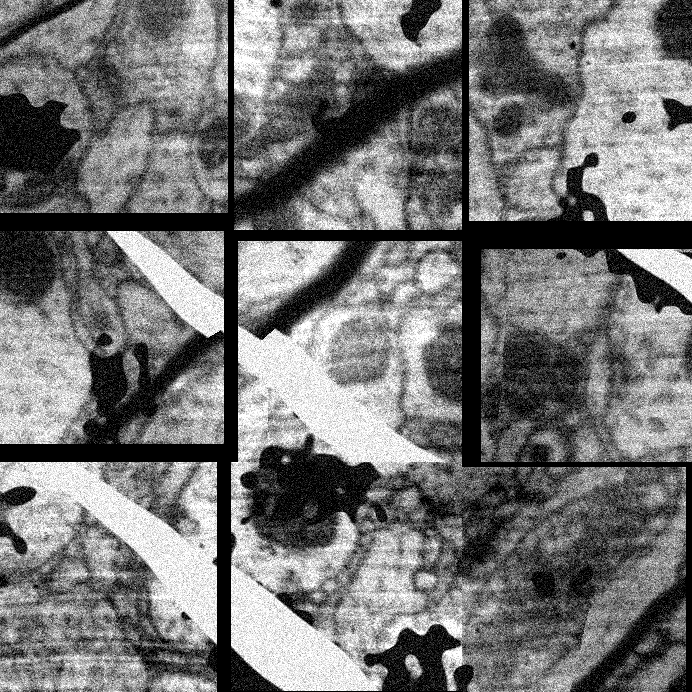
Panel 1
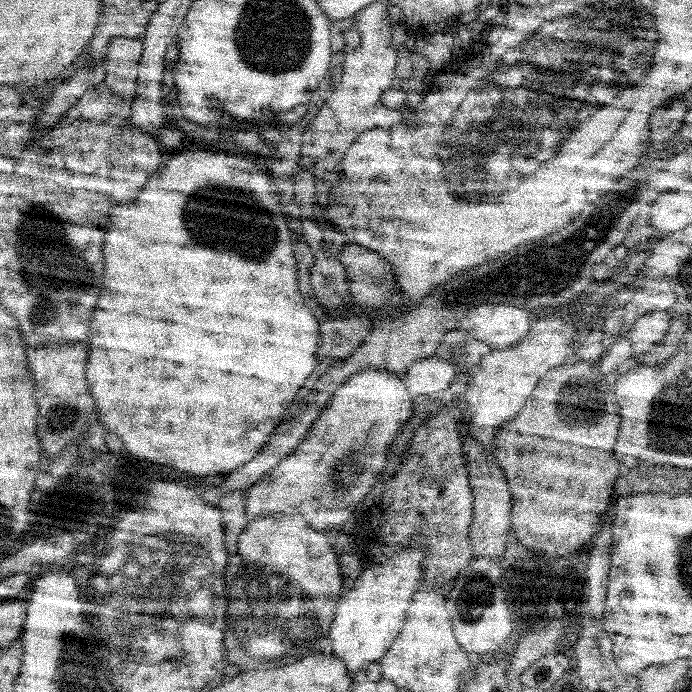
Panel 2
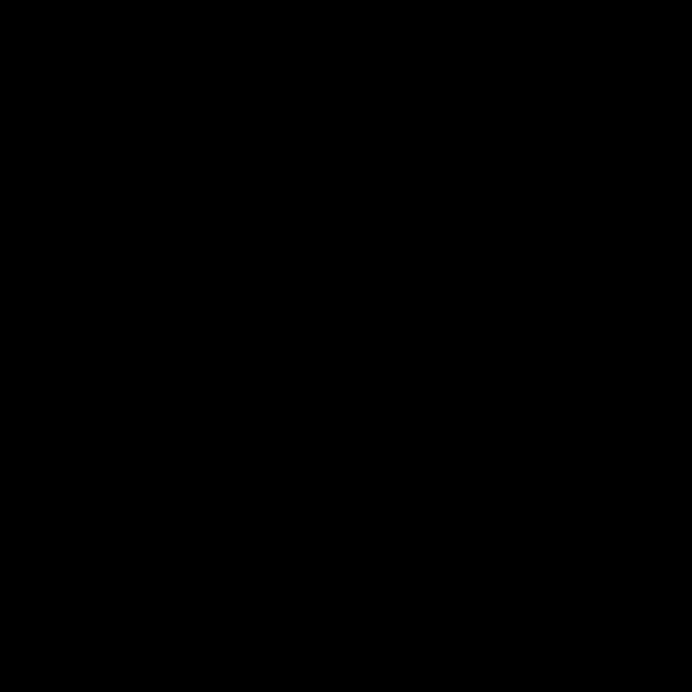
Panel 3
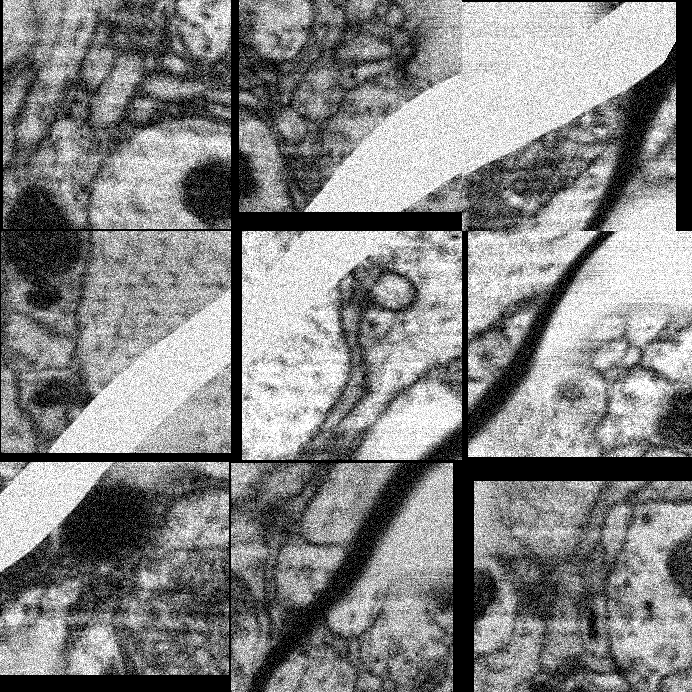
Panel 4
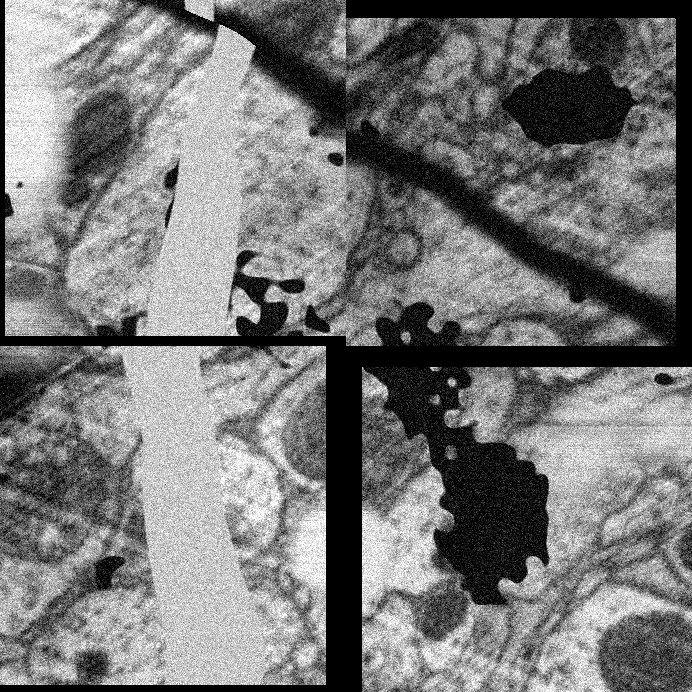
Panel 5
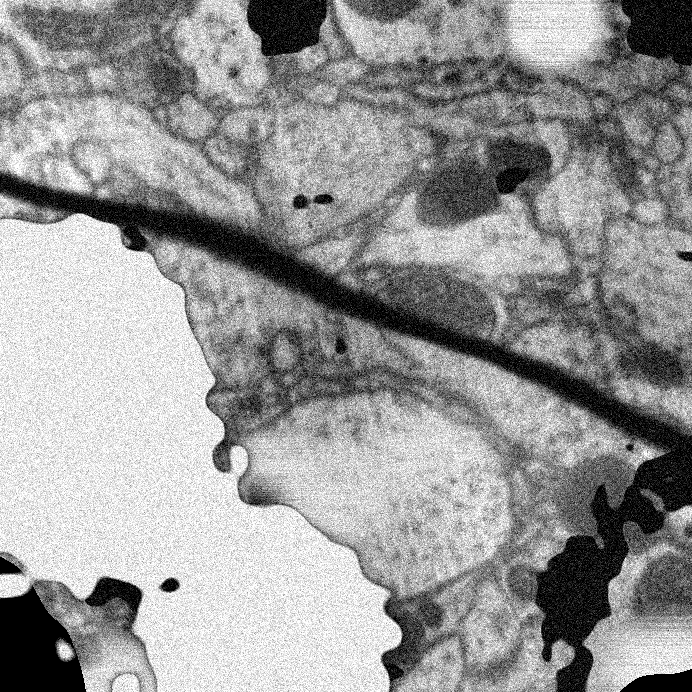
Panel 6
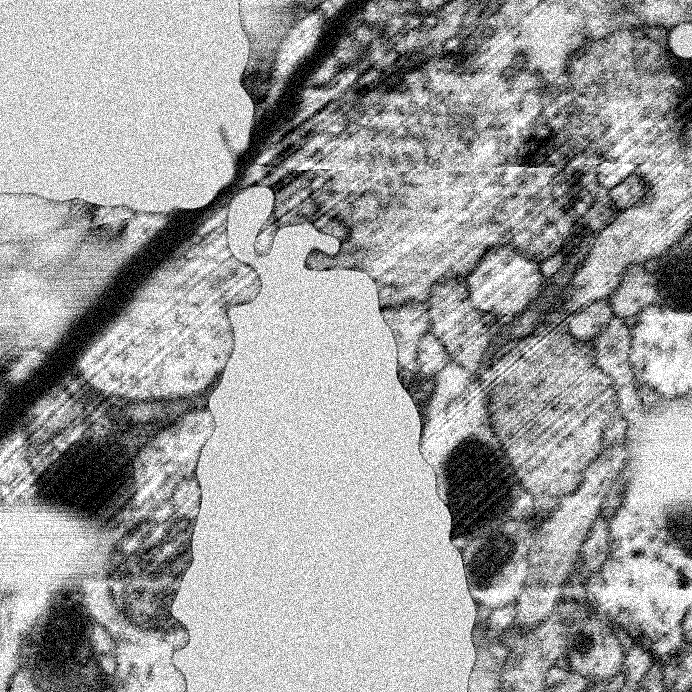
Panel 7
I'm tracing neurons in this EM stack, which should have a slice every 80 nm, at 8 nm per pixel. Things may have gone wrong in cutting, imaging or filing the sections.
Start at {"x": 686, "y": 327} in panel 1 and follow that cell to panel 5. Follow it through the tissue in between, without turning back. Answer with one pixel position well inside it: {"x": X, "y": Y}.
{"x": 618, "y": 660}

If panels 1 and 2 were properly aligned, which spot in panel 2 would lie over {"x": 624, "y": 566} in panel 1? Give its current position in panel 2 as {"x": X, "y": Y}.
{"x": 601, "y": 120}

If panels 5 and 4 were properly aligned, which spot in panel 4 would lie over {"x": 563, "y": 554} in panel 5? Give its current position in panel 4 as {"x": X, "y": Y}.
{"x": 577, "y": 492}

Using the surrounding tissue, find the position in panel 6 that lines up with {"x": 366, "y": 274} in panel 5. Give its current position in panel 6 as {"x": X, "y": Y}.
{"x": 326, "y": 360}

